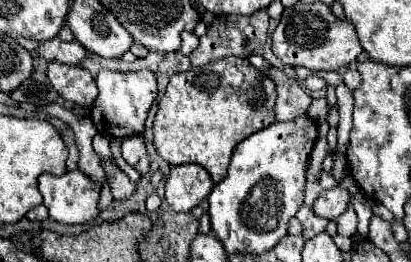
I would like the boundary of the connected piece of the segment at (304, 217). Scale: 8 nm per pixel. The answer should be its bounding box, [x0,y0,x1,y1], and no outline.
[295,205,327,239]

